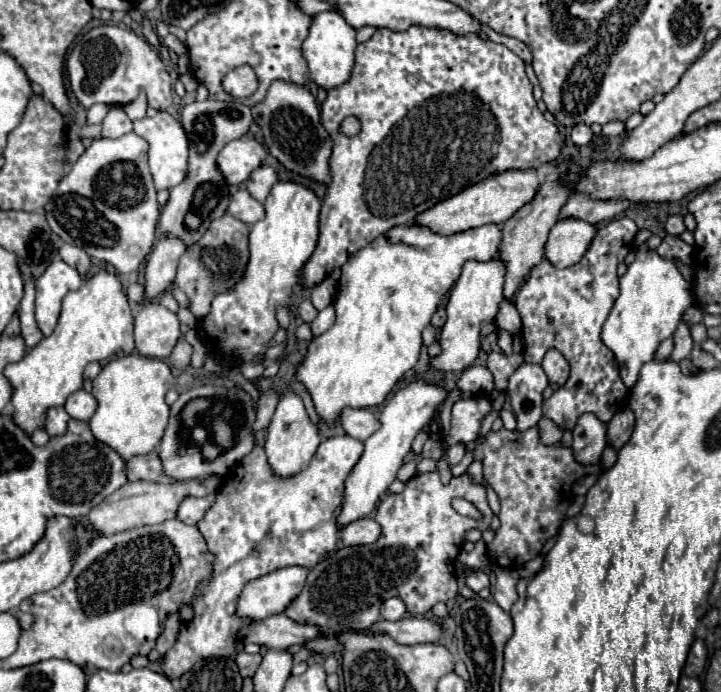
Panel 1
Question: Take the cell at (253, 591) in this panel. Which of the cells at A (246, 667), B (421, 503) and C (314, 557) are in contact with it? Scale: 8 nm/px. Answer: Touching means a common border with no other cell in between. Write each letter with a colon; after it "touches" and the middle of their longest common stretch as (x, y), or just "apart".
A: apart
B: touches (297, 593)
C: touches (259, 577)

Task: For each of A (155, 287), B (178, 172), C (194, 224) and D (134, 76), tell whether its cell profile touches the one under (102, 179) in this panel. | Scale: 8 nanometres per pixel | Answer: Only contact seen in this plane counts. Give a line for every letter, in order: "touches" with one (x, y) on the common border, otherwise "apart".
A: touches (151, 249)
B: touches (147, 158)
C: touches (158, 220)
D: apart

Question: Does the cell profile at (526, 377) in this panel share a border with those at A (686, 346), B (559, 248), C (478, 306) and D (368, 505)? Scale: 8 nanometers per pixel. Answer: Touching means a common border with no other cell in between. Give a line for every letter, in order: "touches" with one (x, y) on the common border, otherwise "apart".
A: apart
B: apart
C: apart
D: apart

